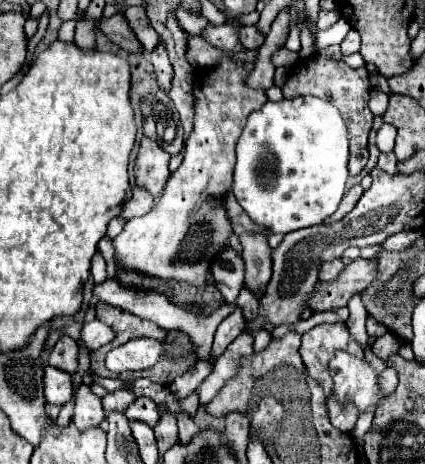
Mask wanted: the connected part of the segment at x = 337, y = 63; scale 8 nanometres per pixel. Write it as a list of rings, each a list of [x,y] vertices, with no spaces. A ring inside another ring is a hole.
[[[309,58],[301,62],[289,76],[287,84],[283,86],[283,96],[285,98],[297,98],[297,96],[317,96],[327,102],[331,102],[343,116],[345,126],[349,130],[349,176],[357,176],[369,158],[367,152],[367,136],[373,126],[373,112],[367,108],[369,94],[371,94],[371,84],[369,84],[369,72],[367,68],[349,68],[341,60],[331,60],[331,58]]]

